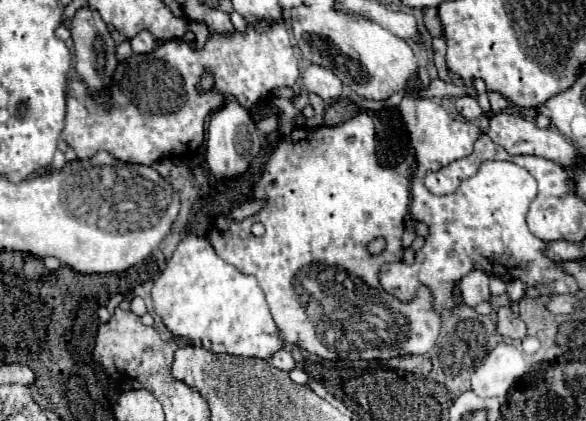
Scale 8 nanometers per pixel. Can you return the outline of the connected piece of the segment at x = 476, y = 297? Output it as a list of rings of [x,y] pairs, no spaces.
[[[470,273],[468,277],[464,277],[464,281],[460,281],[458,287],[460,287],[462,301],[472,309],[490,299],[490,287],[488,287],[486,273]]]

